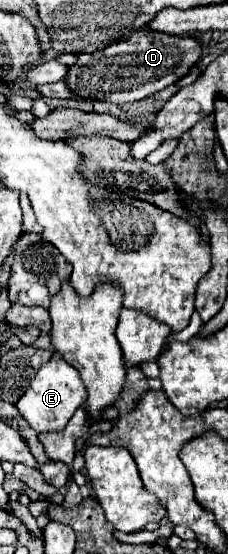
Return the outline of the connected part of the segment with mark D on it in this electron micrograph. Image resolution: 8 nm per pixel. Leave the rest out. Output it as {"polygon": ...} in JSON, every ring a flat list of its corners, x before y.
{"polygon":[[134,31,128,39,112,43,110,47,96,53,78,55,78,63,70,67,66,85,74,91,76,97,92,99,92,101,110,101,110,103,132,103,146,99,164,87,182,79,202,57,202,41,194,35,166,35,158,31]]}

